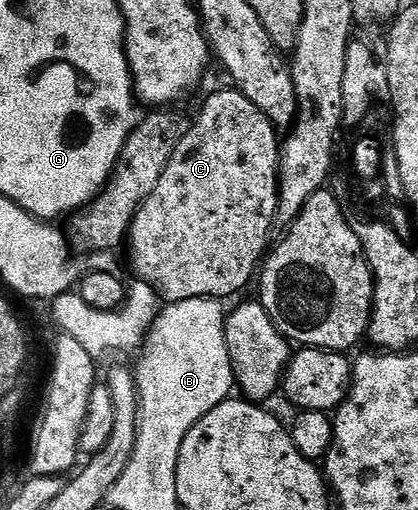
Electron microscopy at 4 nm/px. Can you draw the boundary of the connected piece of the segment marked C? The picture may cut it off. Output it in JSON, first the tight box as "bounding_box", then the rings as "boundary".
{"bounding_box":[131,90,279,301],"boundary":[[[237,90],[215,92],[193,120],[189,134],[177,146],[161,182],[139,206],[131,221],[131,268],[164,301],[224,298],[239,292],[256,275],[265,253],[271,227],[279,215],[279,154],[277,129]]]}

